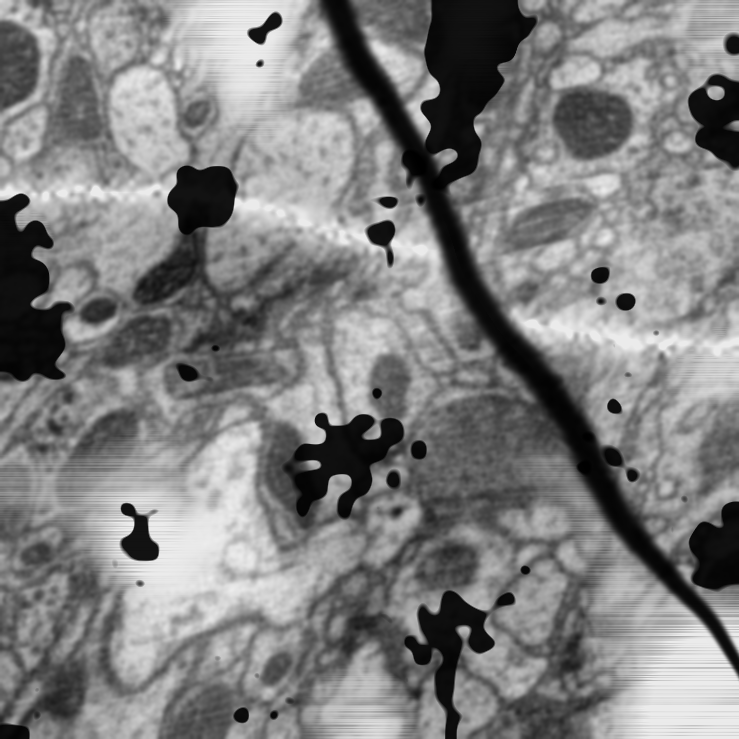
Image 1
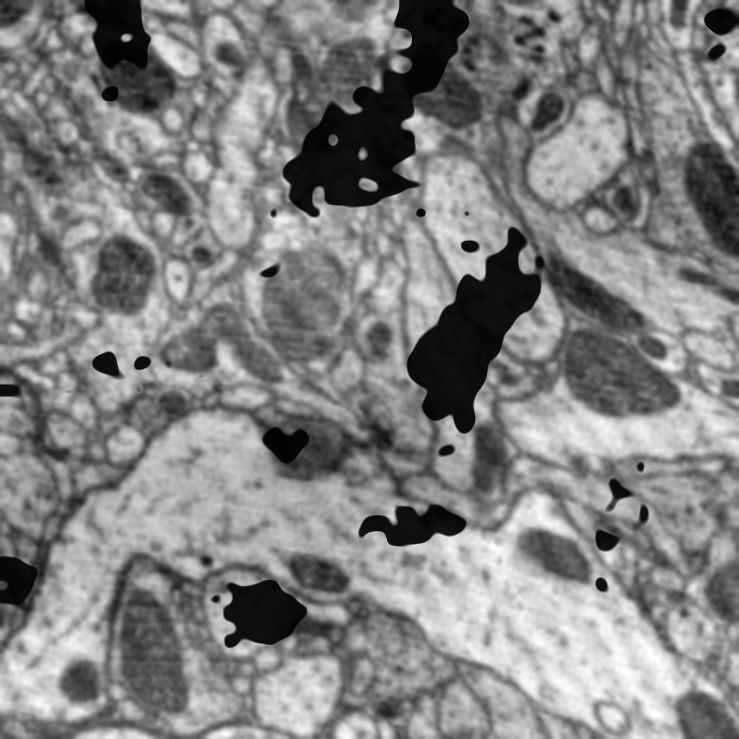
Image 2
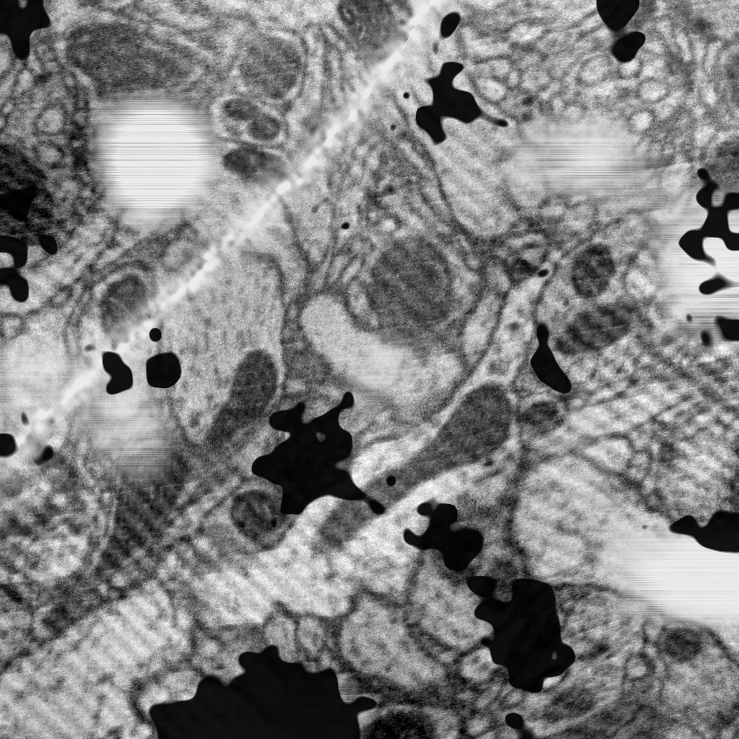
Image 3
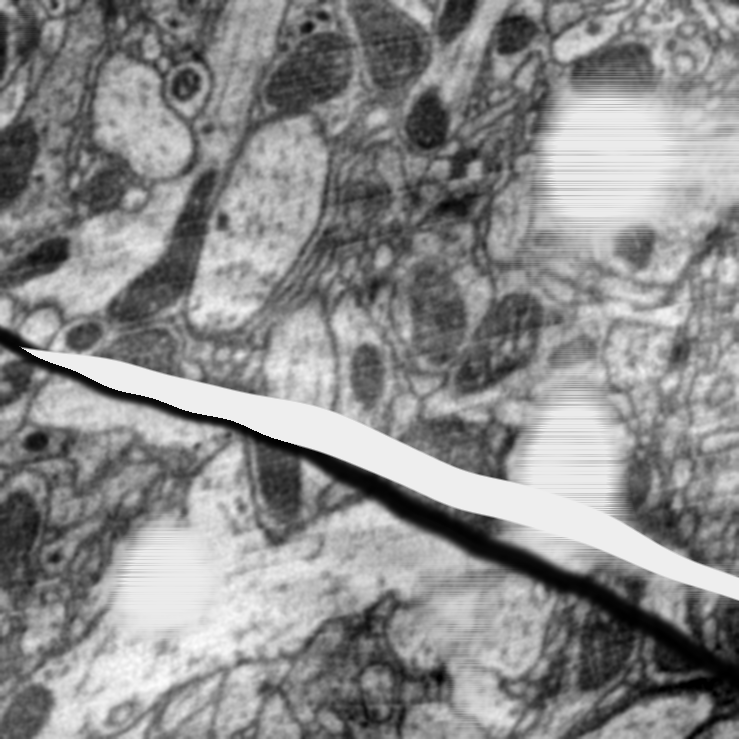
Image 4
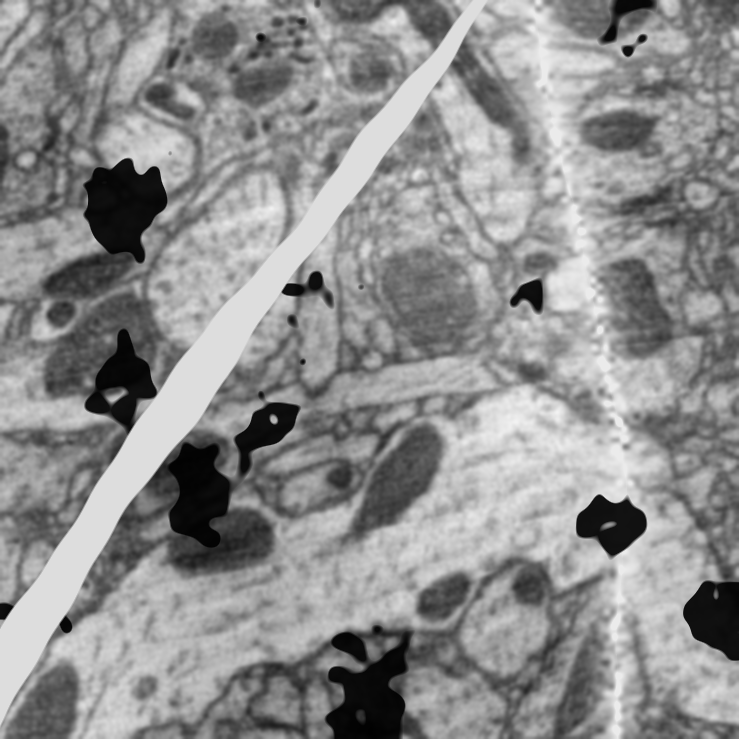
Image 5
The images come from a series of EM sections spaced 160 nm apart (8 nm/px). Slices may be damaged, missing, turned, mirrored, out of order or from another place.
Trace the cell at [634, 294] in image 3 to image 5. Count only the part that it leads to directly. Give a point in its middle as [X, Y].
[700, 305]

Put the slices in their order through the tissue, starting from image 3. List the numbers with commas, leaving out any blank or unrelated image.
3, 5, 2, 4, 1

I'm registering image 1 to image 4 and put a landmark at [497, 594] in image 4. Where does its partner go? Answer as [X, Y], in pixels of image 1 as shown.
[510, 568]

